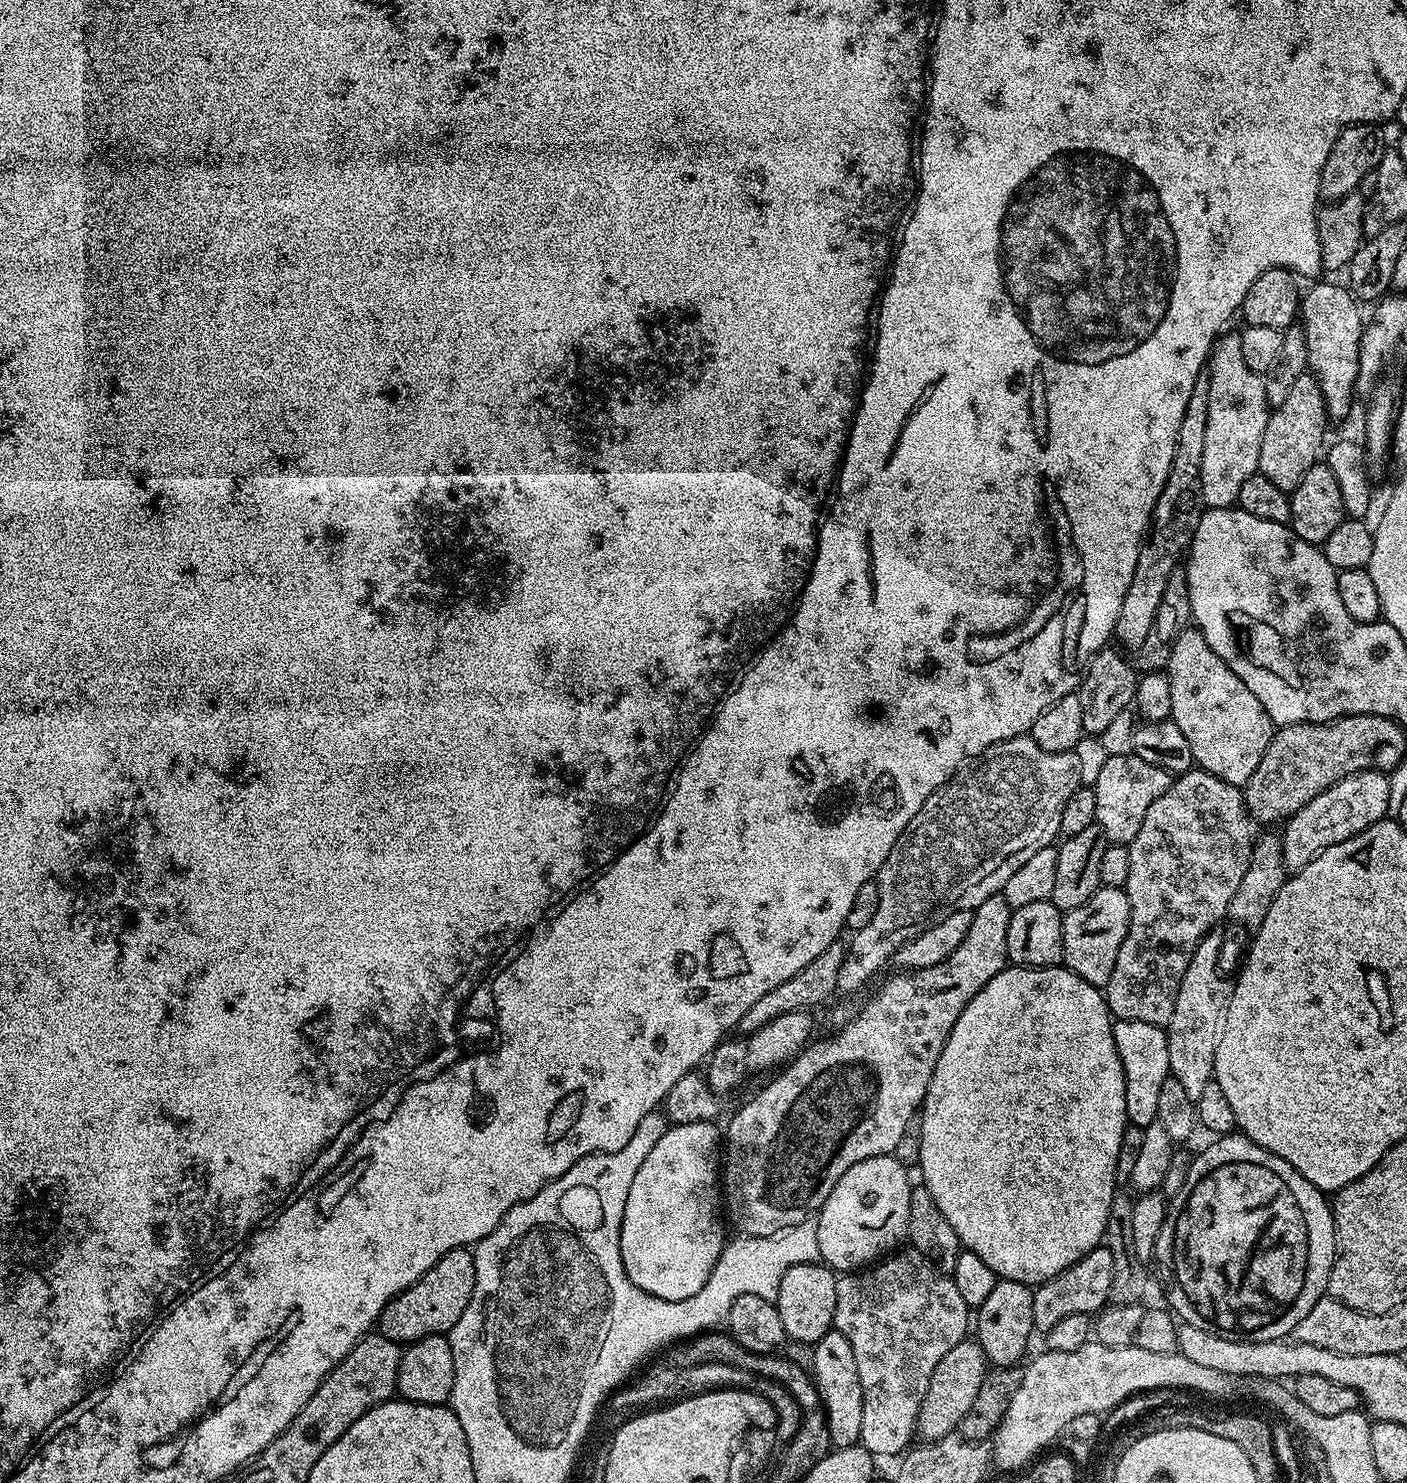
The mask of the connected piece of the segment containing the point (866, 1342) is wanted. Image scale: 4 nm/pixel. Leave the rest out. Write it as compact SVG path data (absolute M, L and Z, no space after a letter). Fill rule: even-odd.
M904 1251L881 1259L875 1266L841 1275L836 1282L834 1328L850 1342L858 1366L858 1382L862 1382L860 1443L876 1458L899 1457L913 1443L918 1410L922 1398L926 1398L926 1386L930 1386L934 1366L938 1366L943 1356L954 1350L970 1332L970 1309L962 1302L962 1294L958 1294L958 1286L954 1286L951 1275L938 1271L921 1252Z

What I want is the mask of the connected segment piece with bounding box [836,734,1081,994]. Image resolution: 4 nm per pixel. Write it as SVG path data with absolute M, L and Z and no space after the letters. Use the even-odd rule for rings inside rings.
M1028 734L998 742L962 765L922 802L922 810L910 818L898 842L894 842L890 858L876 873L878 910L862 930L851 933L852 945L847 945L842 970L838 970L837 993L858 991L887 960L889 963L895 957L903 944L931 924L942 922L942 918L950 918L955 912L974 910L986 898L1003 893L1010 874L1018 866L1038 854L1038 850L1053 847L1052 839L1060 836L1062 806L1066 806L1066 798L1078 787L1081 782L1074 752L1047 752Z

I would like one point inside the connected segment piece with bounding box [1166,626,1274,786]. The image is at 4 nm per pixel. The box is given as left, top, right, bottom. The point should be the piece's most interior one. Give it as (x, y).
(1227, 729)

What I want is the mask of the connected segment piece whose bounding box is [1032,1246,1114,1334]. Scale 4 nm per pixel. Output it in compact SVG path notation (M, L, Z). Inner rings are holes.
M1103 1246L1090 1250L1074 1266L1062 1270L1054 1278L1045 1280L1033 1291L1034 1322L1033 1329L1037 1333L1047 1334L1052 1327L1057 1326L1062 1318L1072 1314L1096 1314L1109 1303L1110 1282L1114 1278L1114 1254Z

